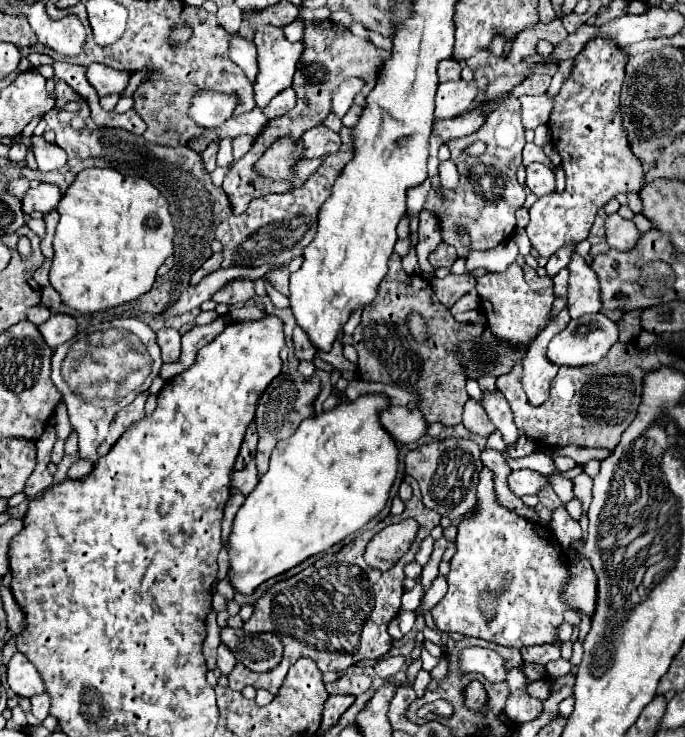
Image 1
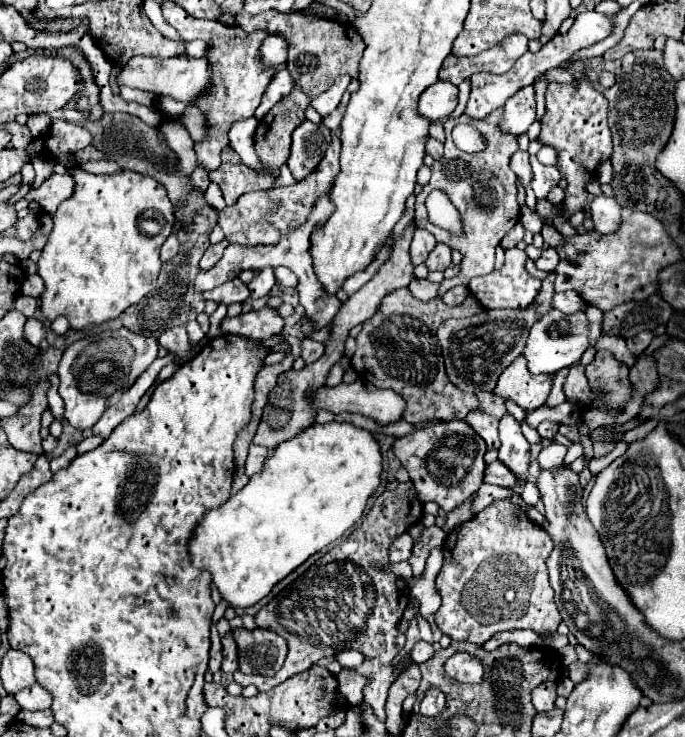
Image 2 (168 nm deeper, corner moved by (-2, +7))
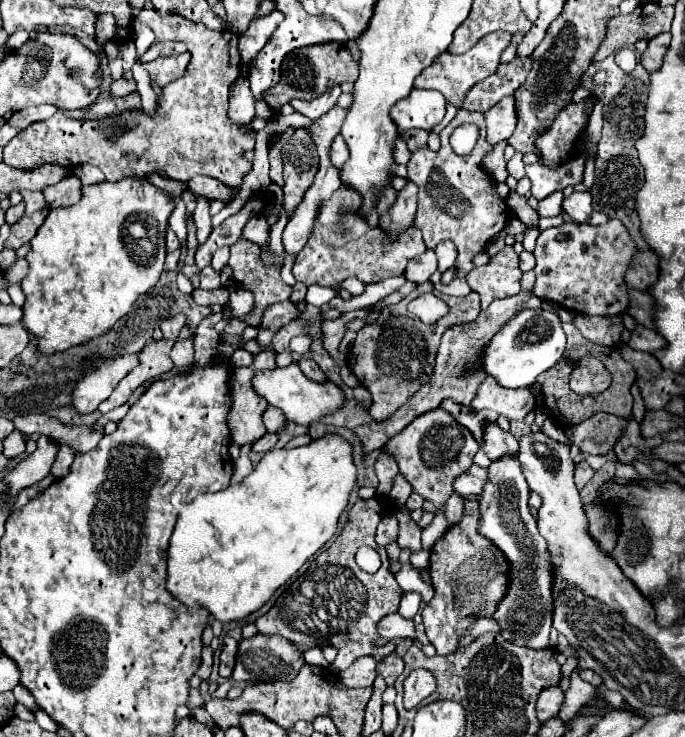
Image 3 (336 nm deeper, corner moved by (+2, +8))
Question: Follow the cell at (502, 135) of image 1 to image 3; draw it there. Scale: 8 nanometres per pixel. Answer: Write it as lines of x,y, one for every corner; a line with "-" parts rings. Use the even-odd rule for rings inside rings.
459,110
457,116
449,122
449,126
439,134
441,148
437,152
425,148
417,150
407,164
411,182
419,186
419,208
415,216
415,226
423,232
423,240
427,248
437,248
439,242
451,240
457,246
457,272
455,278
465,278
473,268
473,258
481,254
489,240
493,240
507,224
509,210
505,200
497,194
497,182
483,170
483,158
495,148
485,138
485,116
481,112
-
461,124
475,124
481,130
479,142
469,156
459,156
449,146
451,132

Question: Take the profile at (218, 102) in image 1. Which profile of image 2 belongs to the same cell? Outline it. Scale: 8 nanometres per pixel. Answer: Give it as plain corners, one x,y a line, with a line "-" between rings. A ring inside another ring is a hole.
179,55
171,59
155,59
155,57
133,57
129,63
121,67
121,73
117,77
119,85
129,85
135,89
151,91
155,95
171,95
173,99
191,105
195,97
199,97
209,87
209,63
205,57
189,57

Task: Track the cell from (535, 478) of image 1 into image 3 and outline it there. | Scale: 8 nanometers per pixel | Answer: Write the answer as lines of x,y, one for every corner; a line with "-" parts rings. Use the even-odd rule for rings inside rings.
473,464
467,472
463,472
463,476
455,480
455,492
465,498
479,496
485,488
485,482
487,482
487,468

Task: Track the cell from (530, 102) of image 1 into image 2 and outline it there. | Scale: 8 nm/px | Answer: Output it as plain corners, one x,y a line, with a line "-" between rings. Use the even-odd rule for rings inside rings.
525,87
517,91
513,97
509,97
497,127
501,129
501,133
521,135
529,129
533,121
535,121
535,91
533,87

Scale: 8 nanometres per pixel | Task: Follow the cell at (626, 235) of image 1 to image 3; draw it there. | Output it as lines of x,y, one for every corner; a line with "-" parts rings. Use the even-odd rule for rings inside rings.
573,192
563,200
563,208
575,222
589,222
593,214
593,196
589,192

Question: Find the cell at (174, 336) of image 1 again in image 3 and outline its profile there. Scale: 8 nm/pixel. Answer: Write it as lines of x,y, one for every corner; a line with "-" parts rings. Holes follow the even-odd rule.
171,316
169,320
163,320
161,322
163,336
169,338
169,340
177,340
183,326
185,326
185,316

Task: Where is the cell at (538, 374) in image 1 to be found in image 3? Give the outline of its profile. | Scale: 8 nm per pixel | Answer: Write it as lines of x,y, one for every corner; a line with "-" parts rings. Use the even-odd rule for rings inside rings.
487,376
479,386
471,408
489,408
509,420
523,420
529,412
535,410
535,396
531,388
505,388
499,386
497,380
493,380
493,376

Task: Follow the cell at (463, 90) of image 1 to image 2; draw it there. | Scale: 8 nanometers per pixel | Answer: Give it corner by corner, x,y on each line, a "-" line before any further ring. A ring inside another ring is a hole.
437,81
425,93
421,93
417,103
417,113
423,113
429,121
439,121
451,115
457,107
457,87
449,81

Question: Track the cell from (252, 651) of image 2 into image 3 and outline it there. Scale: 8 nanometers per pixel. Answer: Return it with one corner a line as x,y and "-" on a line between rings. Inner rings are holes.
257,634
253,638
243,638
239,642
239,652
237,652
237,664
233,670
233,680
235,682
275,682
275,680
293,680
303,666
303,656
285,640
283,636
267,636
267,634

